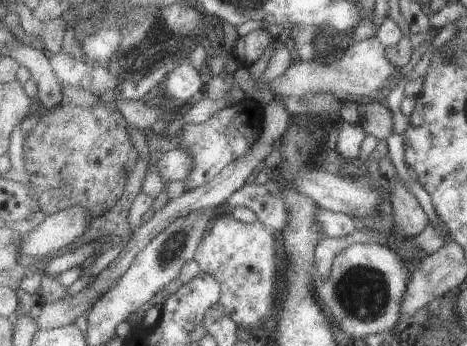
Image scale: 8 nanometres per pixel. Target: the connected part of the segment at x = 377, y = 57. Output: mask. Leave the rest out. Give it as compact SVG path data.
M373 36L370 39L365 39L364 41L355 41L351 44L350 49L346 52L345 56L330 65L321 64L318 60L312 61L301 61L300 63L295 63L291 65L283 75L277 77L275 80L268 84L263 84L260 79L257 80L262 86L269 86L274 94L283 96L287 98L301 98L305 94L315 94L315 93L333 93L340 100L346 98L347 94L357 95L361 99L369 99L374 95L378 94L378 91L389 81L398 71L395 65L392 65L389 60L387 60L386 52L384 46L377 40L377 37Z

